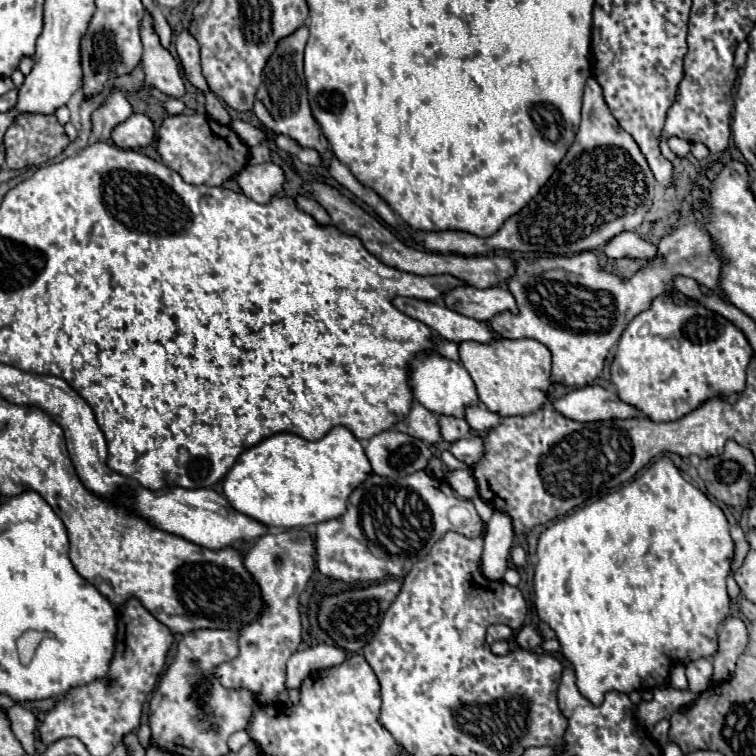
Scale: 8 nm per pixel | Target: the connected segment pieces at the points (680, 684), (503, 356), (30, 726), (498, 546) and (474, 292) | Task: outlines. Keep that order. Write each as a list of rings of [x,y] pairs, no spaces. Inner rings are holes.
[[[678,662],[678,664],[672,666],[672,672],[670,672],[670,684],[676,686],[676,688],[680,688],[680,690],[688,688],[688,684],[686,684],[686,676],[684,676],[684,664]]]
[[[494,338],[488,344],[466,340],[458,344],[460,366],[464,366],[476,386],[478,400],[498,416],[524,416],[536,412],[548,402],[546,392],[550,386],[550,352],[544,344],[520,338]]]
[[[12,706],[8,710],[8,720],[10,720],[10,728],[14,732],[14,736],[22,742],[26,754],[34,754],[34,732],[36,732],[36,718],[30,710],[22,708],[22,706]]]
[[[494,510],[490,522],[484,530],[484,556],[482,556],[482,570],[488,580],[500,580],[506,566],[508,554],[512,548],[512,520],[506,512]]]
[[[456,286],[442,294],[442,302],[446,308],[480,322],[488,322],[494,314],[504,310],[516,312],[516,302],[504,286],[482,290],[474,286]]]

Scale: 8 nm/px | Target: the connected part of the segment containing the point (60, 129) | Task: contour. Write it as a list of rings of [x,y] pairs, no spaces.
[[[18,114],[12,126],[4,134],[4,150],[6,150],[6,164],[8,168],[28,168],[44,164],[46,160],[58,156],[68,146],[68,136],[64,126],[56,120],[54,114]]]

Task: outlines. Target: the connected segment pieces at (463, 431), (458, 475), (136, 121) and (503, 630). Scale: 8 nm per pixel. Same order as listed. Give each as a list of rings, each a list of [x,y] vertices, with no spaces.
[[[436,416],[438,418],[438,426],[440,426],[440,436],[446,442],[456,442],[460,438],[466,438],[470,434],[470,426],[466,424],[466,420],[462,418],[454,418],[454,416]]]
[[[464,468],[464,470],[450,470],[450,472],[444,472],[444,480],[462,496],[462,498],[468,498],[472,500],[474,496],[478,496],[478,486],[476,486],[476,478],[472,474],[470,468]]]
[[[132,114],[128,120],[114,126],[110,140],[118,148],[142,148],[154,142],[156,128],[144,114]]]
[[[494,624],[494,626],[490,626],[488,628],[488,636],[486,636],[486,640],[488,640],[488,644],[494,644],[494,642],[498,642],[498,640],[510,640],[512,636],[514,636],[514,630],[510,632],[512,628],[508,628],[508,626],[504,626],[504,624]]]

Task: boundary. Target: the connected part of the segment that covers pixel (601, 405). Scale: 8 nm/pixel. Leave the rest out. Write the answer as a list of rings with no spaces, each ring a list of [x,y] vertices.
[[[584,386],[576,388],[552,402],[554,410],[560,412],[562,416],[576,420],[576,422],[598,422],[598,420],[610,420],[610,418],[632,418],[632,414],[640,414],[638,410],[632,410],[626,402],[620,402],[616,392],[608,392],[600,386]]]

